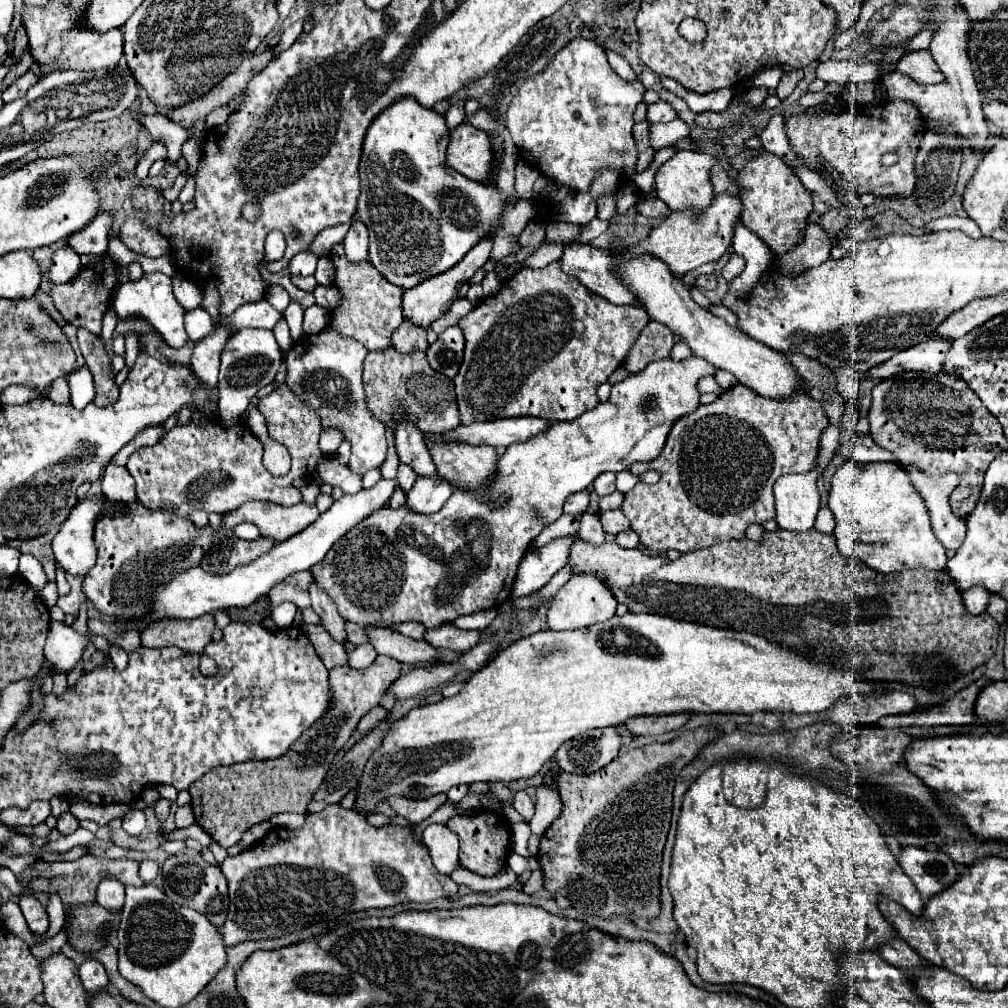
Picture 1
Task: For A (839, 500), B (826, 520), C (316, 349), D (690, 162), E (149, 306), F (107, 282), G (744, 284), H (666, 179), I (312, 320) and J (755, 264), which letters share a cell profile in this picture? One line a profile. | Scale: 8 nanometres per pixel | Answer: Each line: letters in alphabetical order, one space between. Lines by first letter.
A
B
C
D H
E
F
G J
I

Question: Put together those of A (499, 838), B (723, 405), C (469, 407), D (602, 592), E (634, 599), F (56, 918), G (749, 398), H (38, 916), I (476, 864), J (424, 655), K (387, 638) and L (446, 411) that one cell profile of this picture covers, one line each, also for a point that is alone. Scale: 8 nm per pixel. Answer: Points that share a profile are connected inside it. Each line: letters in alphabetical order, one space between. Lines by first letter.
A I
B G
C
D
E
F
H
J K
L

